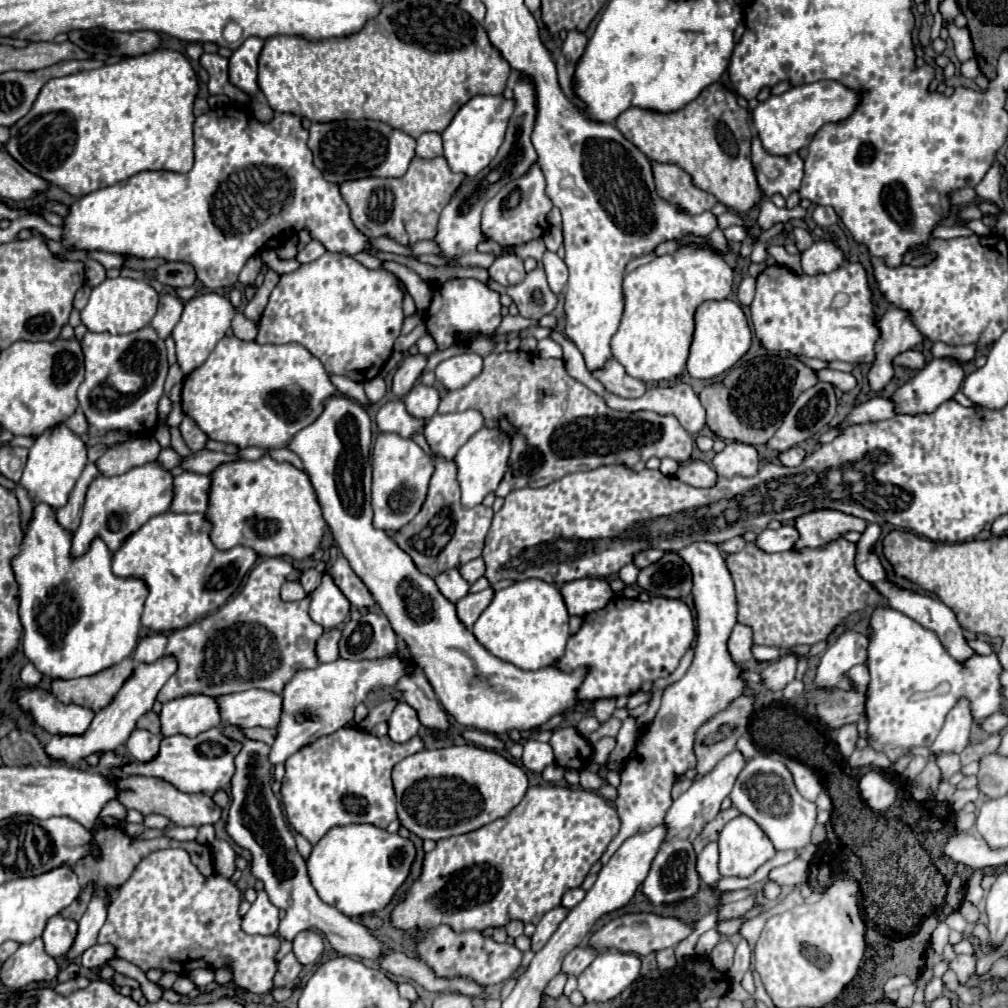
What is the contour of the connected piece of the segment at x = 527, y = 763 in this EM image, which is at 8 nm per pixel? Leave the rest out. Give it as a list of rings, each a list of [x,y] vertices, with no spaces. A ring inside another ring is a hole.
[[[528,740],[524,744],[524,754],[522,754],[524,768],[540,774],[552,762],[554,762],[554,752],[552,752],[552,746],[548,742]]]

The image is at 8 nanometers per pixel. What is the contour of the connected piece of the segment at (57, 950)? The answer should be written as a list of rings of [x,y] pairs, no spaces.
[[[60,914],[54,916],[54,918],[50,918],[48,924],[46,924],[46,930],[42,934],[46,952],[52,958],[66,956],[68,954],[68,948],[72,948],[74,940],[76,940],[76,928],[78,928],[78,922],[76,920],[64,918]]]

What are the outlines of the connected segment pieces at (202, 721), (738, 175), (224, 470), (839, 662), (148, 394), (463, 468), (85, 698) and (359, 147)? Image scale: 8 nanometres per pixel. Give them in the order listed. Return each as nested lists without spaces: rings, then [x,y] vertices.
[[[188,694],[164,702],[160,712],[162,734],[186,734],[194,738],[200,732],[220,726],[220,706],[216,700],[216,696],[208,694]]]
[[[720,82],[710,84],[698,98],[676,112],[656,112],[644,108],[628,108],[616,118],[616,128],[638,146],[654,162],[674,162],[692,174],[698,188],[714,194],[722,204],[746,214],[760,202],[758,182],[750,162],[752,128],[748,124],[748,110],[736,100],[736,94],[726,90],[722,102],[716,102],[714,92],[724,88]]]
[[[264,456],[256,462],[238,460],[222,464],[210,476],[212,490],[206,516],[212,522],[210,538],[216,548],[228,550],[244,544],[254,548],[260,558],[288,556],[294,560],[310,558],[318,550],[328,524],[304,470]]]
[[[848,628],[824,652],[816,672],[816,688],[824,688],[826,692],[832,692],[836,688],[854,688],[852,680],[848,680],[848,672],[852,670],[852,666],[864,664],[866,660],[868,638],[854,628]]]
[[[152,326],[138,332],[112,336],[108,332],[86,332],[82,338],[86,378],[78,388],[78,402],[88,418],[90,436],[110,430],[126,430],[130,436],[146,438],[158,420],[158,400],[164,394],[168,374],[166,346]]]
[[[482,428],[476,432],[456,454],[458,464],[458,482],[462,490],[462,504],[464,508],[474,508],[482,504],[482,500],[496,492],[502,478],[508,472],[508,456],[512,454],[512,436],[506,434],[502,428]]]
[[[124,658],[118,666],[104,668],[104,672],[96,672],[92,676],[82,676],[72,680],[52,678],[50,690],[62,702],[74,702],[98,712],[110,704],[114,694],[122,688],[124,680],[132,674],[132,670],[134,670],[132,658]]]
[[[334,120],[310,126],[308,146],[322,176],[328,182],[340,184],[366,176],[402,176],[414,158],[416,140],[406,132],[376,120]]]

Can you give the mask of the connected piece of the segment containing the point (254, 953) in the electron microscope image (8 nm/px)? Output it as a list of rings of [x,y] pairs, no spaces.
[[[168,848],[150,852],[132,872],[132,876],[114,894],[108,908],[108,918],[98,934],[98,944],[112,944],[116,956],[124,958],[144,972],[158,968],[162,972],[174,972],[178,976],[188,976],[196,968],[208,968],[212,972],[228,966],[232,968],[232,982],[248,992],[268,994],[274,990],[274,974],[278,970],[276,954],[280,950],[280,938],[272,936],[250,936],[240,928],[240,908],[242,890],[222,874],[204,876],[192,864],[190,856],[182,848]]]

